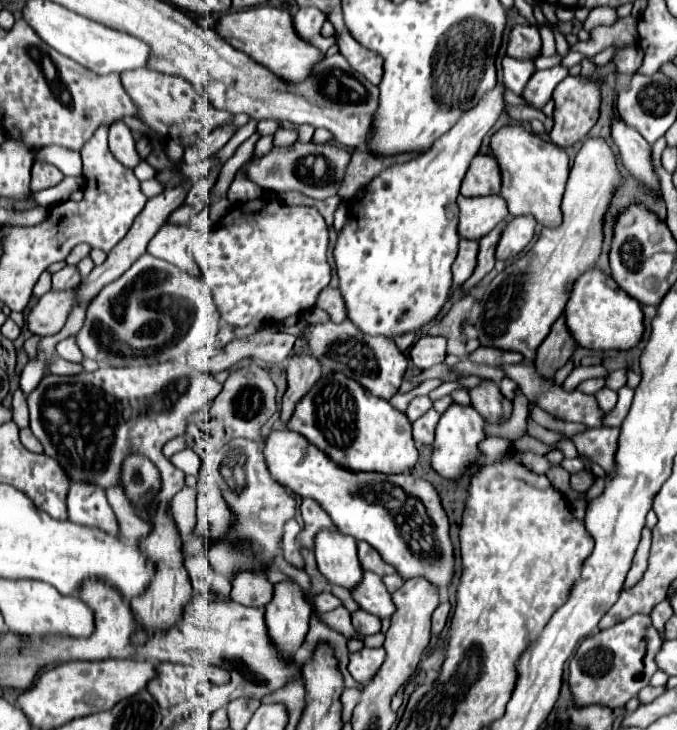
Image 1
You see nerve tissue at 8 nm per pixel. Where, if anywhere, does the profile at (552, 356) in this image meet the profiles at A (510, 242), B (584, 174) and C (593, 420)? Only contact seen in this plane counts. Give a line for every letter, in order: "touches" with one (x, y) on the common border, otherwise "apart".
A: apart
B: touches (546, 337)
C: touches (540, 374)

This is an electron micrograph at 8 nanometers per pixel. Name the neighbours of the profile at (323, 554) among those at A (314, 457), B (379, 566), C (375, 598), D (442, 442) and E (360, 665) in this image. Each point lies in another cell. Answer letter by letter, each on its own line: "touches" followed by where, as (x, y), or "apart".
A: touches (345, 534)
B: touches (357, 558)
C: touches (359, 584)
D: apart
E: apart

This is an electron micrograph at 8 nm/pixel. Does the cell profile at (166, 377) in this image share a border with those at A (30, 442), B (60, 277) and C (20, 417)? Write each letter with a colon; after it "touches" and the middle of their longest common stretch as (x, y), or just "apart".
A: touches (38, 439)
B: apart
C: touches (28, 411)

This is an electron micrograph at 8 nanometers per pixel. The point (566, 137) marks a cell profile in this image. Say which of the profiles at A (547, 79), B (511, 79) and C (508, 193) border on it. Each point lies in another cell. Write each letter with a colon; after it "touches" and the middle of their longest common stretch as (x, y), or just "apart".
A: touches (558, 83)
B: apart
C: touches (556, 143)

